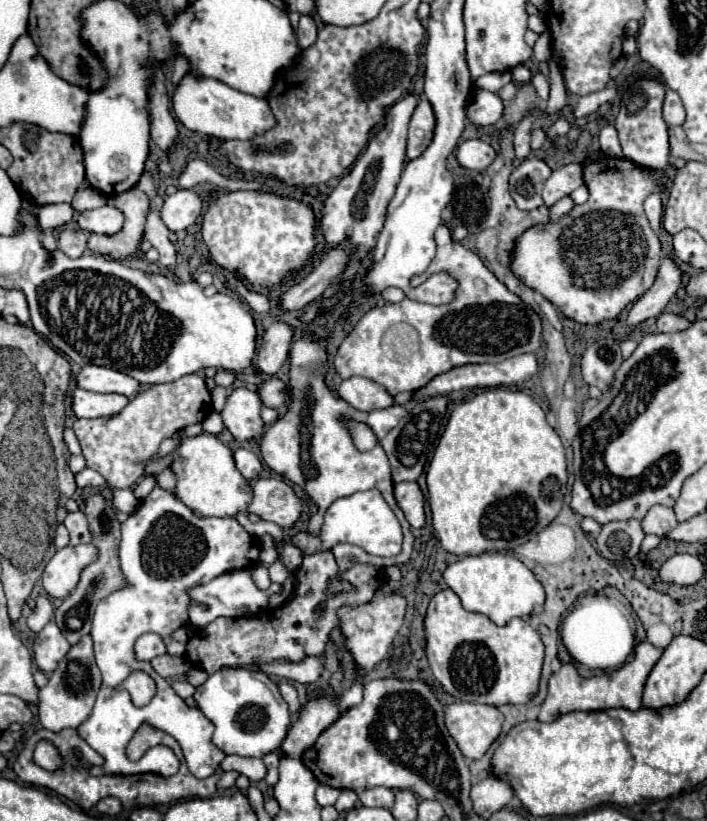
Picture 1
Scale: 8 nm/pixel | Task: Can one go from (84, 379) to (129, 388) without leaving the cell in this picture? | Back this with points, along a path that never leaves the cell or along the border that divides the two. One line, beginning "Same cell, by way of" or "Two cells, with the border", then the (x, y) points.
Same cell, by way of (106, 385)

